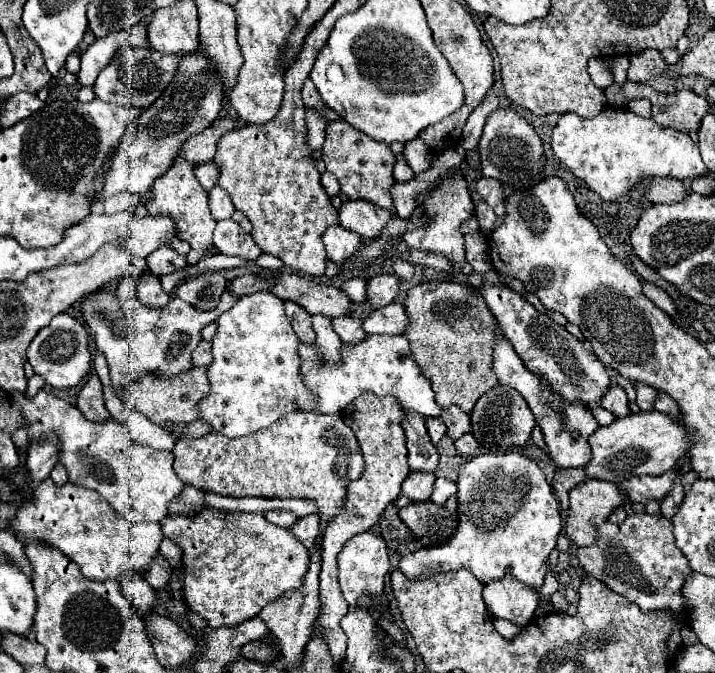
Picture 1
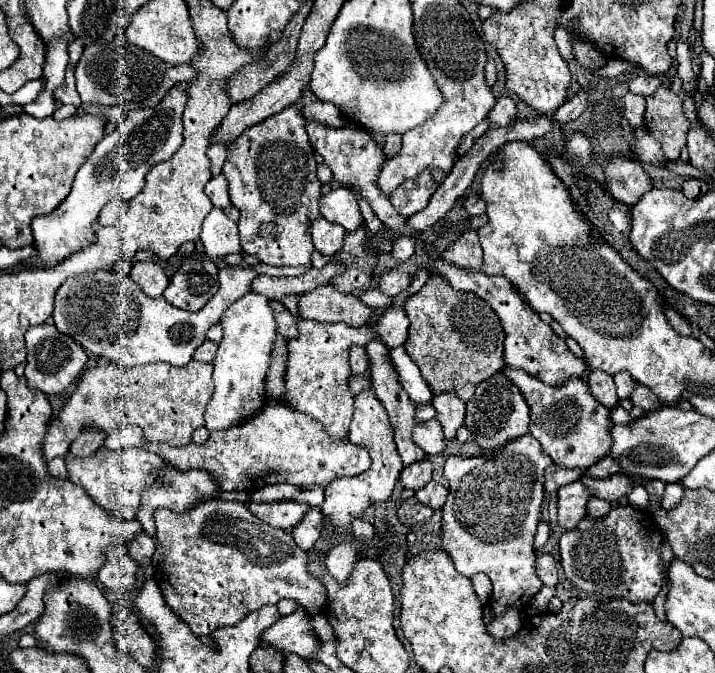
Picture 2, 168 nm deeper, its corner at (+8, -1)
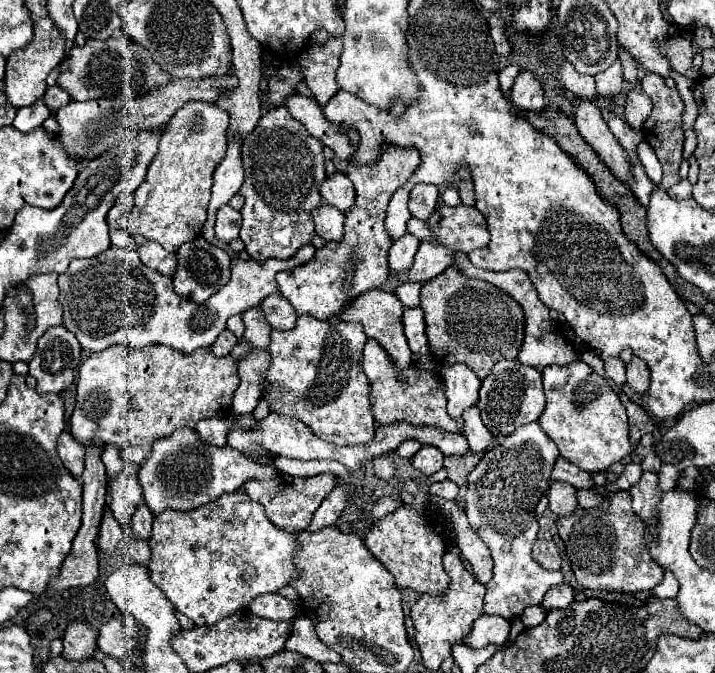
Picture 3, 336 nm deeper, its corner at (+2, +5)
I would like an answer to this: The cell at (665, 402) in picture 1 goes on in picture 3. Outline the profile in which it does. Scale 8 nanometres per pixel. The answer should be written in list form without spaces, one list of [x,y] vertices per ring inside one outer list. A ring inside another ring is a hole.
[[[634,356],[634,358],[628,362],[628,372],[626,372],[626,376],[628,376],[626,382],[630,384],[630,388],[632,388],[634,392],[644,394],[644,392],[648,390],[650,370],[648,370],[648,366],[646,366],[646,362],[644,362],[642,358]]]

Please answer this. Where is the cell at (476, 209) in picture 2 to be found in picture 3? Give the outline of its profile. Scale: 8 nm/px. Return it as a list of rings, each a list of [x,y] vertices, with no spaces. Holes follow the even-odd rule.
[[[460,182],[458,184],[458,194],[460,194],[460,198],[462,198],[464,204],[468,204],[468,206],[474,206],[476,204],[476,196],[474,196],[472,182]]]

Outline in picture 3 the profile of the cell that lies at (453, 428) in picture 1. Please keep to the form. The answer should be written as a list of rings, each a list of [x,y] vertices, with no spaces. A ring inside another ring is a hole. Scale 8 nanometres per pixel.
[[[452,364],[442,370],[448,398],[448,414],[460,418],[462,412],[478,402],[478,390],[482,380],[464,364]]]

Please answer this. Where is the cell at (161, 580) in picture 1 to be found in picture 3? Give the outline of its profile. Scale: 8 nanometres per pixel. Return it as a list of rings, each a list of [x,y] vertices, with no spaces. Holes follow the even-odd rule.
[[[142,502],[136,512],[134,512],[134,518],[132,518],[132,530],[134,530],[134,536],[142,538],[142,540],[148,540],[150,538],[150,532],[152,532],[152,522],[154,522],[154,516],[152,512],[148,510],[148,506]]]

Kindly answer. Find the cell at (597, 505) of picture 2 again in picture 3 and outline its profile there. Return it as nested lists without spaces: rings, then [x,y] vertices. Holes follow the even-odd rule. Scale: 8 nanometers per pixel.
[[[578,490],[576,500],[578,500],[578,506],[582,508],[596,508],[602,502],[602,496],[598,496],[592,490]]]

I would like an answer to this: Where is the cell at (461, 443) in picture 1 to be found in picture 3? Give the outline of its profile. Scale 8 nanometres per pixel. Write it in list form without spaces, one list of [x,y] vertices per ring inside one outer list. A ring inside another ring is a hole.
[[[476,404],[470,406],[468,410],[464,410],[462,418],[464,418],[464,422],[466,422],[464,436],[466,436],[468,444],[470,444],[470,450],[472,450],[472,452],[484,452],[484,450],[488,450],[488,446],[490,446],[492,440],[494,440],[494,436],[492,436],[492,432],[482,424],[482,420],[480,420],[480,408],[478,408]]]

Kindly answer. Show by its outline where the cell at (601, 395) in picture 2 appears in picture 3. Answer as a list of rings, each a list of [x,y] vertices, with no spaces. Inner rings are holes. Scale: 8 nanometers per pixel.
[[[616,356],[616,358],[606,358],[604,360],[604,368],[606,368],[606,376],[614,382],[614,384],[618,384],[618,386],[622,386],[624,382],[626,382],[626,364]]]

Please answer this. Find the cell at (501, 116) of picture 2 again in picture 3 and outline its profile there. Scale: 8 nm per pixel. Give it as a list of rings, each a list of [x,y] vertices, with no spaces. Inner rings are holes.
[[[522,70],[510,90],[510,100],[518,110],[542,110],[544,108],[544,88],[542,82],[528,70]]]

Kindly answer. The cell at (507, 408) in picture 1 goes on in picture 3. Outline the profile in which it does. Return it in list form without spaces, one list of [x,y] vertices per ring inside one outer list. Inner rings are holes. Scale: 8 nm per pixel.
[[[500,360],[482,382],[478,406],[482,422],[494,436],[512,434],[516,428],[538,420],[546,406],[542,392],[542,372],[522,364],[520,360]]]

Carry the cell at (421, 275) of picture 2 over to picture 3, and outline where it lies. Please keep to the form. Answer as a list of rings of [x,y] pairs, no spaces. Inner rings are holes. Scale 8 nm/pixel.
[[[406,282],[406,284],[400,284],[396,288],[396,296],[400,298],[400,302],[410,308],[410,306],[418,306],[420,304],[420,284],[414,284],[414,282]]]

